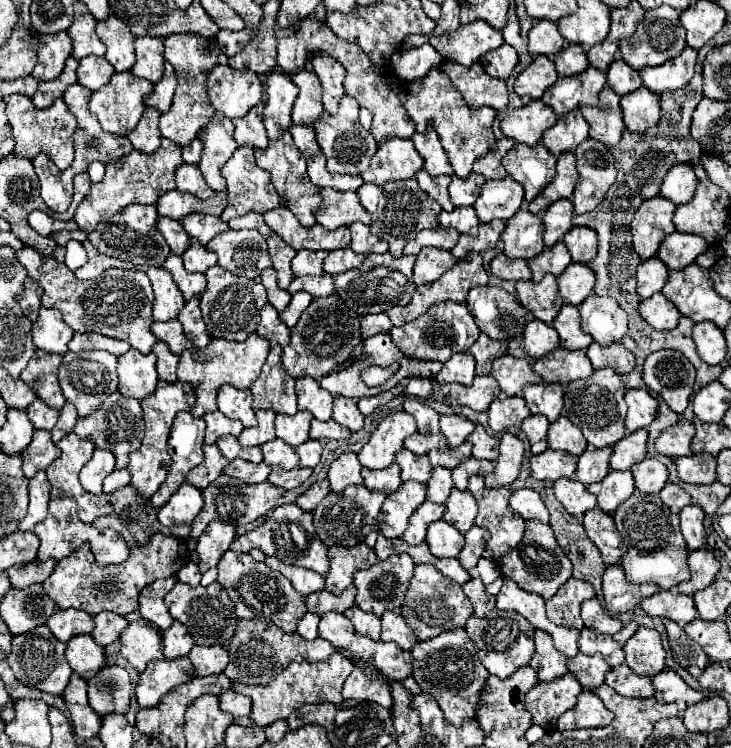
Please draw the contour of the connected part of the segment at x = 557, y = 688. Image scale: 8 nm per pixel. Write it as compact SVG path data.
M568 672L554 682L538 682L538 686L526 694L526 710L532 714L534 724L552 732L556 730L558 718L576 706L580 692L582 686Z

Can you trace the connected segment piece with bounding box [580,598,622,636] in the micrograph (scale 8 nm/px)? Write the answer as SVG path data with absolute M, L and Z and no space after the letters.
M596 598L582 602L582 612L580 612L584 626L586 628L594 628L602 634L616 634L622 628L622 622L618 618L612 618L606 614L606 610L600 606L600 602Z

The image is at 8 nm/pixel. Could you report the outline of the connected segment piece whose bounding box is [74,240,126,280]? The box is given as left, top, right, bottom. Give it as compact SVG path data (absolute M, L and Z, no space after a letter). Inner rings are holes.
M84 240L82 244L84 244L86 252L88 252L88 262L86 262L82 268L78 268L78 270L74 272L74 274L76 274L76 278L80 278L80 280L95 279L96 276L100 276L102 272L109 267L126 268L125 261L116 258L114 259L116 261L116 265L113 265L112 257L98 254L98 252L94 250L94 246L90 246L90 240Z

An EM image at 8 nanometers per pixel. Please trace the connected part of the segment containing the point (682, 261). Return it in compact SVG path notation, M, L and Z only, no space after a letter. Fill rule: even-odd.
M674 232L668 234L658 250L658 258L670 268L670 270L682 270L688 264L694 262L694 258L698 258L698 254L704 254L710 248L708 242L704 242L702 238L698 238L696 234L682 234L682 232Z

